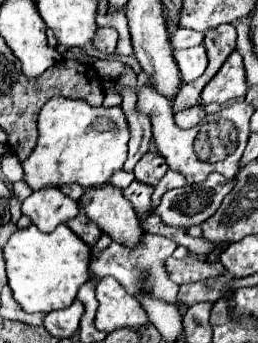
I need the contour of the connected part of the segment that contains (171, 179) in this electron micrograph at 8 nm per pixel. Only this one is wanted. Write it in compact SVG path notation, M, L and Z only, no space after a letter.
M169 169L169 171L163 175L163 179L159 181L159 185L155 187L155 193L153 193L153 197L151 197L151 207L153 207L153 209L157 207L161 195L163 195L165 191L175 189L175 187L181 187L181 185L185 185L185 177L183 177L181 173L177 173L177 171Z

